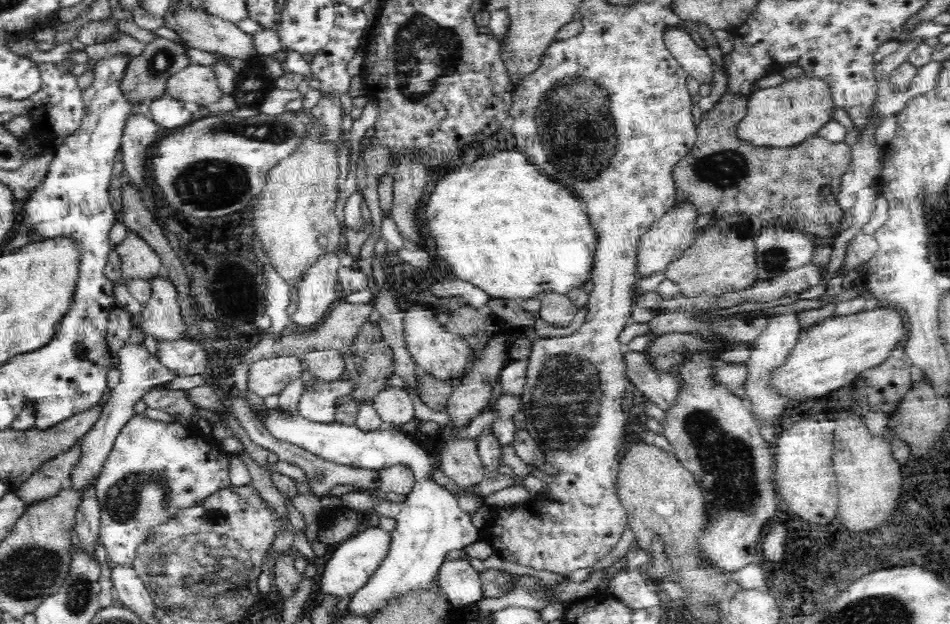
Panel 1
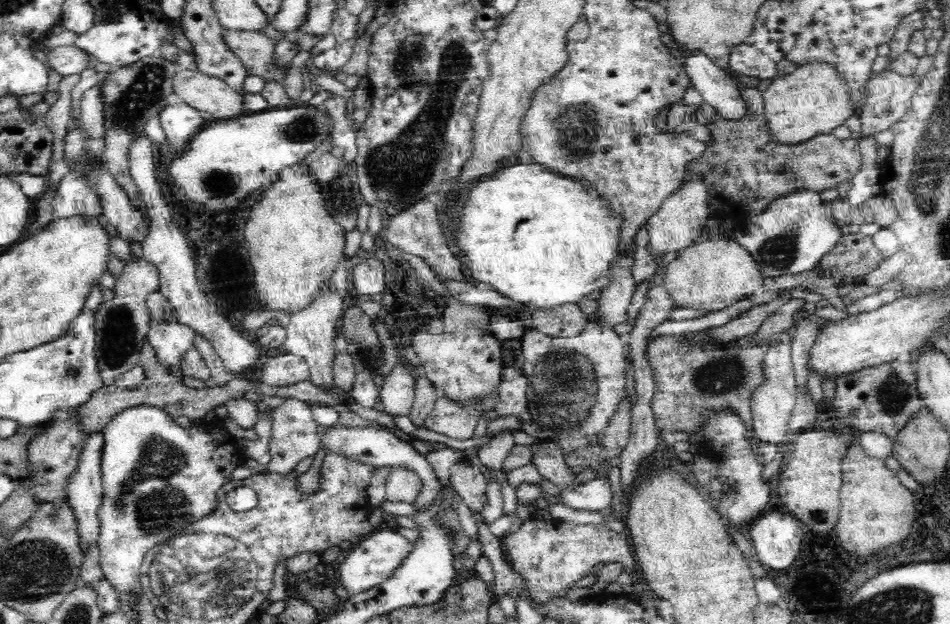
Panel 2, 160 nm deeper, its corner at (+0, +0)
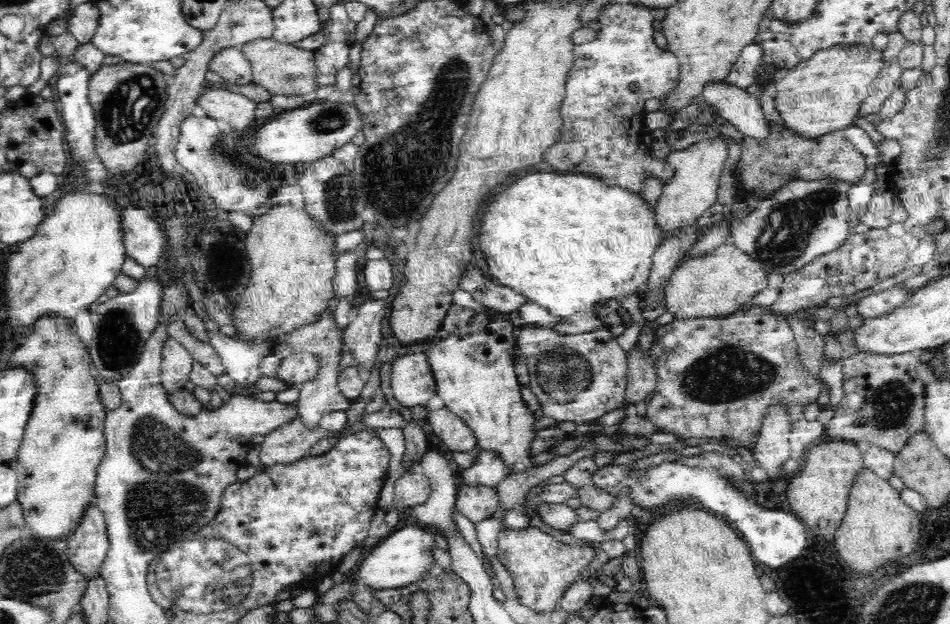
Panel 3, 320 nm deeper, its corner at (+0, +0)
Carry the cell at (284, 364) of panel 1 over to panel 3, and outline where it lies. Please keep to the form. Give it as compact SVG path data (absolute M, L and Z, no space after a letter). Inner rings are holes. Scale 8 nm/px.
M293 352L281 360L276 370L276 378L294 386L312 380L316 374L316 355L309 352Z

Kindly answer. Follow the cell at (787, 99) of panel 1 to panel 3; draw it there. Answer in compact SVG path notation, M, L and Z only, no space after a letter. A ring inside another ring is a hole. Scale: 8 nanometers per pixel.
M838 45L815 52L808 60L804 60L781 73L775 81L773 97L777 111L783 118L783 126L792 130L797 138L809 139L822 136L828 132L840 132L854 122L854 117L859 113L862 101L870 94L869 84L876 78L879 70L884 66L882 51L874 45L862 46L862 48L849 48Z

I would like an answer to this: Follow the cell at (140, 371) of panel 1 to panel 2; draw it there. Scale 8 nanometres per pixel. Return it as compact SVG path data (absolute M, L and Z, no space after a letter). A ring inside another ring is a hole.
M102 432L92 433L86 438L84 448L80 452L80 460L76 470L66 482L67 502L72 507L73 513L77 520L77 533L79 536L79 545L82 554L90 550L90 546L96 546L100 536L100 525L97 522L97 509L100 508L103 499L103 482L101 479L101 452L104 446L104 435Z

